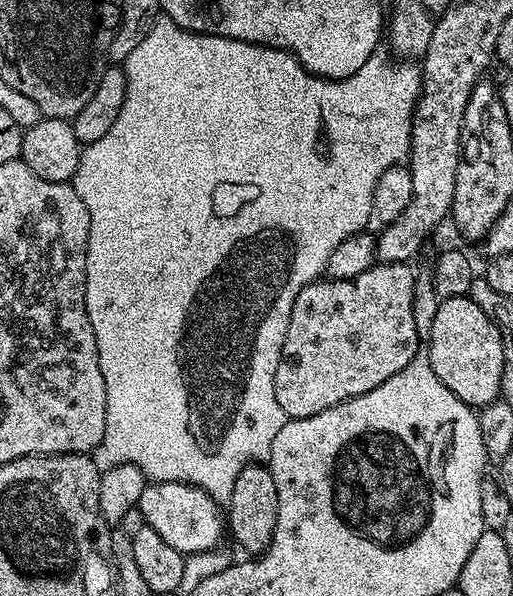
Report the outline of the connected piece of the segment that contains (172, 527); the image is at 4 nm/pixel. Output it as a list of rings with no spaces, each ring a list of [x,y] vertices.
[[[150,482],[136,507],[142,515],[145,525],[152,527],[167,544],[172,544],[184,556],[199,554],[205,550],[215,549],[224,538],[224,514],[219,503],[198,486],[188,486],[184,482]]]

